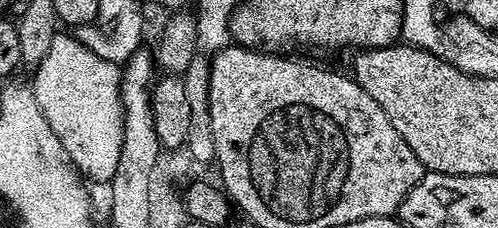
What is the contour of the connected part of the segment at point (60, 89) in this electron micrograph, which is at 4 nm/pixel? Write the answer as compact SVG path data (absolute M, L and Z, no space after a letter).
M58 34L54 38L54 42L50 42L50 50L46 53L46 58L42 58L40 63L36 65L34 69L36 77L30 80L33 94L37 96L38 107L42 110L44 118L49 122L51 129L54 130L54 134L58 136L59 141L65 146L66 154L70 154L72 165L74 165L76 171L88 182L97 180L98 183L107 185L114 178L114 170L118 170L118 158L122 154L122 140L124 138L124 107L120 101L121 71L122 68L119 63L107 61L106 58L99 57L94 51L88 49L81 40L77 39L75 35L64 36L64 34Z

